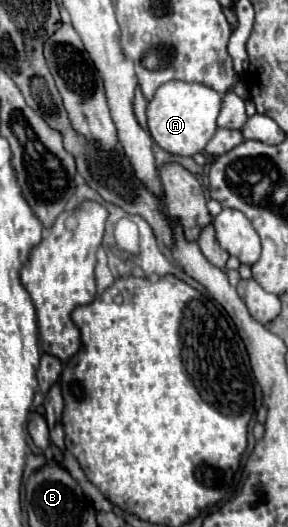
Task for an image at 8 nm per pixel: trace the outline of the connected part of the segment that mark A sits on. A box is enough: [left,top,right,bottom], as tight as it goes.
[148,80,222,156]

